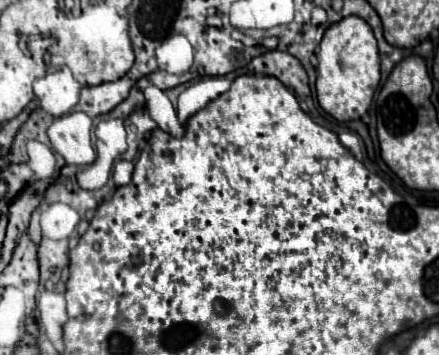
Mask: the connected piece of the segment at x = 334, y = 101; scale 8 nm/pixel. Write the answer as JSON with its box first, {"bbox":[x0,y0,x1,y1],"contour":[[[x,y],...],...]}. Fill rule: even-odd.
{"bbox":[316,17,380,121],"contour":[[[344,17],[342,21],[330,25],[320,43],[318,61],[316,95],[320,107],[336,121],[360,119],[368,111],[380,85],[378,45],[370,25],[366,25],[360,17]]]}

